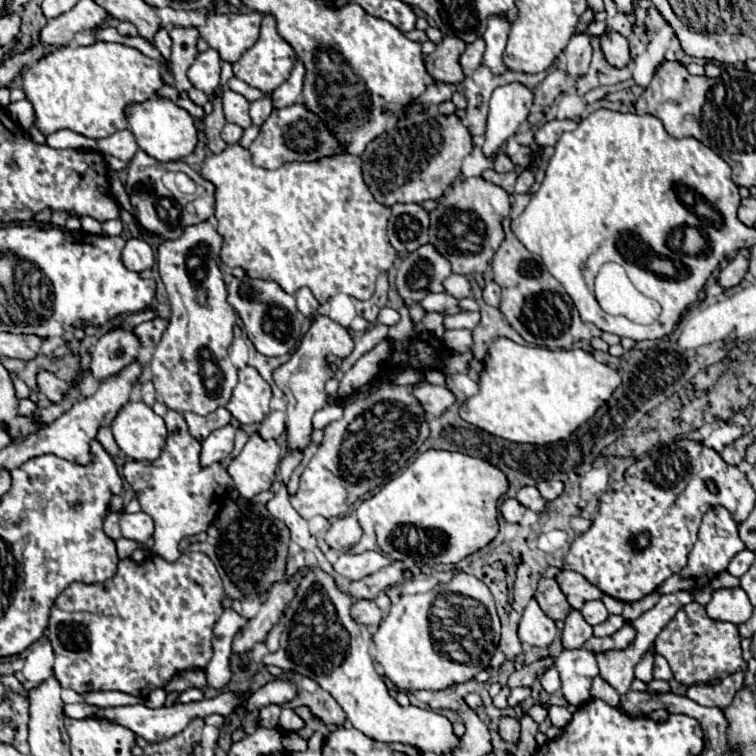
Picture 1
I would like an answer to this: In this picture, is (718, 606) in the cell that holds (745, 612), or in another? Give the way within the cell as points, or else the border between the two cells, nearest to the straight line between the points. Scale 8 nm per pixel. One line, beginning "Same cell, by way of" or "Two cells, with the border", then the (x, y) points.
Same cell, by way of (736, 603), (725, 599)

